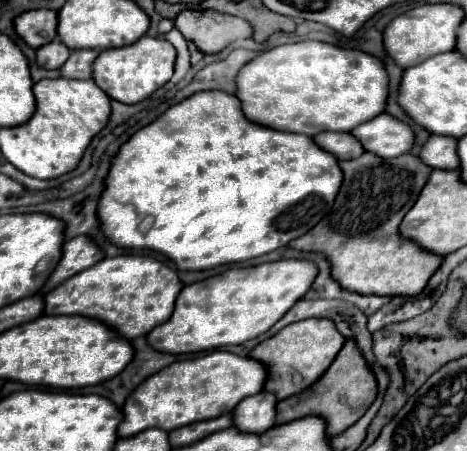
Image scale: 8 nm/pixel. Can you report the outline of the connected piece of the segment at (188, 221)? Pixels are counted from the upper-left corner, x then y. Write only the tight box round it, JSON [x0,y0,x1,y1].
[96,90,340,270]

